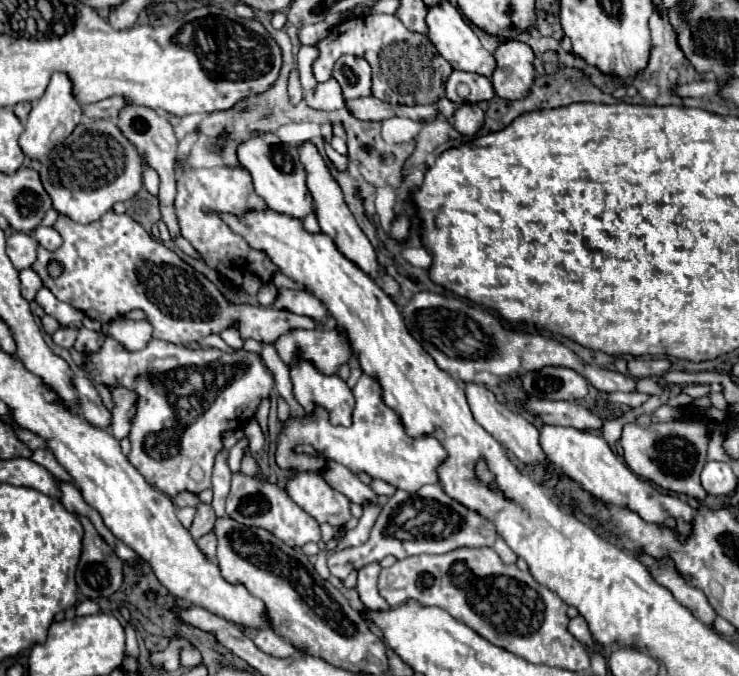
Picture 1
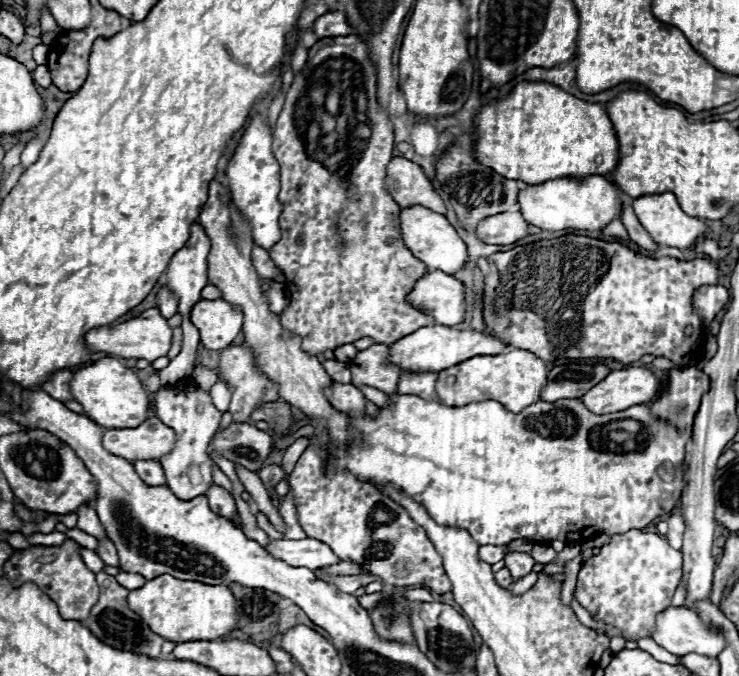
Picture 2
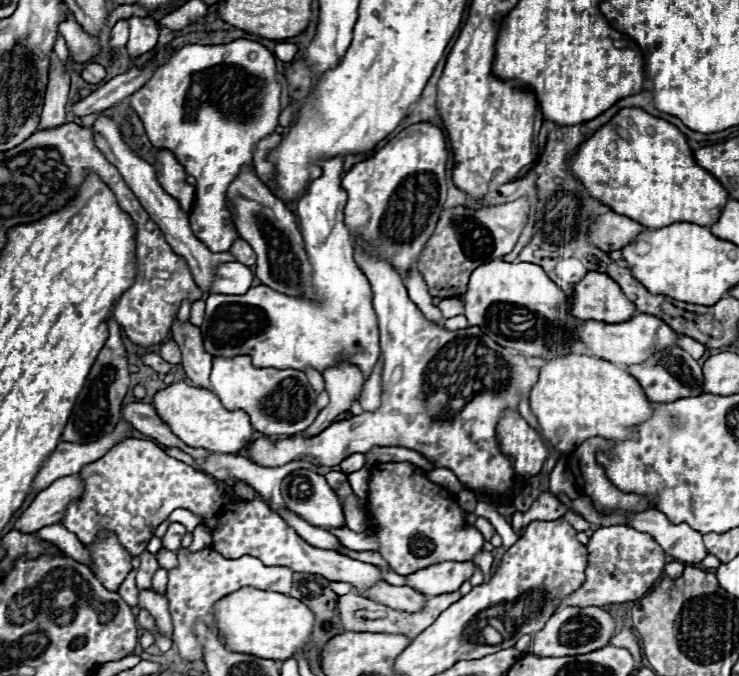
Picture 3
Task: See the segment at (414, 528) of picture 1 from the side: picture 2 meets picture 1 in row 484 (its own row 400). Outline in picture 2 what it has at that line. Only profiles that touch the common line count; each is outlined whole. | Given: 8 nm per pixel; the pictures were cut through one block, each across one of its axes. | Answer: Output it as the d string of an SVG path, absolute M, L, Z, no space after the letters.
M402 372L400 382L398 382L398 394L412 394L420 396L424 400L438 400L434 384L436 384L438 374L436 372Z

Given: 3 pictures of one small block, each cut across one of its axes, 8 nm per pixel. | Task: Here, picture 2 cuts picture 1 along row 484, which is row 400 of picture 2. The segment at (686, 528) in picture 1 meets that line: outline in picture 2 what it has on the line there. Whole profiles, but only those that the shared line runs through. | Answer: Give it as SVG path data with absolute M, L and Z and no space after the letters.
M646 366L614 370L580 400L594 414L622 412L626 408L648 404L662 392L662 380Z

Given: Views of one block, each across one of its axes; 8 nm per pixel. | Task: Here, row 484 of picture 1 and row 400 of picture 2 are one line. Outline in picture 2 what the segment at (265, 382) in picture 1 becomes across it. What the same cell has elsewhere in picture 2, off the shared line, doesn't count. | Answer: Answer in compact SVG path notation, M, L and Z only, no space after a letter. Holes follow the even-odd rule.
M190 380L172 386L162 388L150 396L152 412L176 432L176 448L164 456L162 468L168 480L168 488L180 498L180 500L192 500L206 492L206 488L212 484L212 466L214 462L208 458L208 444L214 438L222 412L218 412L206 392L202 392L198 386L194 386ZM194 474L200 476L200 482L194 484Z

